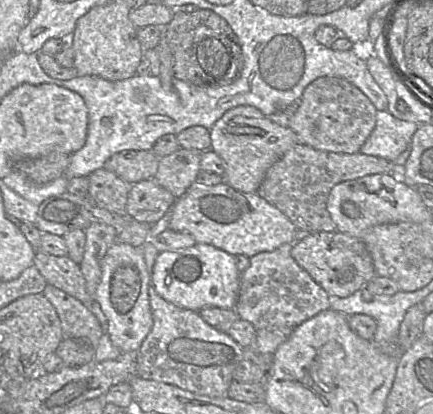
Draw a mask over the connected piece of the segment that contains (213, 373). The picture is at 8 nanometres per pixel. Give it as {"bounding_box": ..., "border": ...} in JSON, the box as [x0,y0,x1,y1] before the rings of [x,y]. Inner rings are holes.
{"bounding_box":[137,284,245,397],"border":[[[154,284],[149,286],[149,299],[154,325],[138,350],[137,375],[144,379],[172,384],[200,395],[228,397],[228,389],[234,380],[233,372],[245,358],[245,349],[228,333],[208,324],[198,311],[178,307],[162,298]]]}

